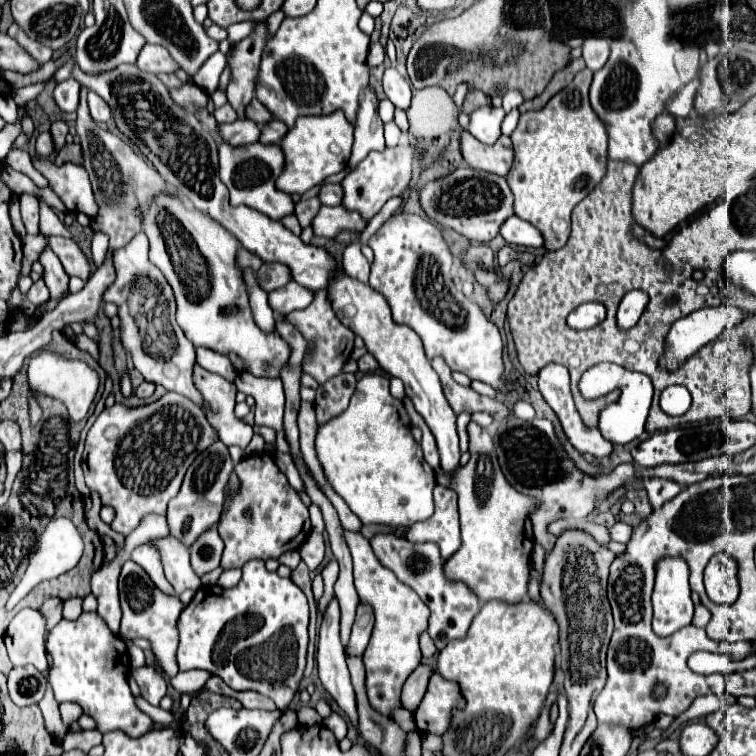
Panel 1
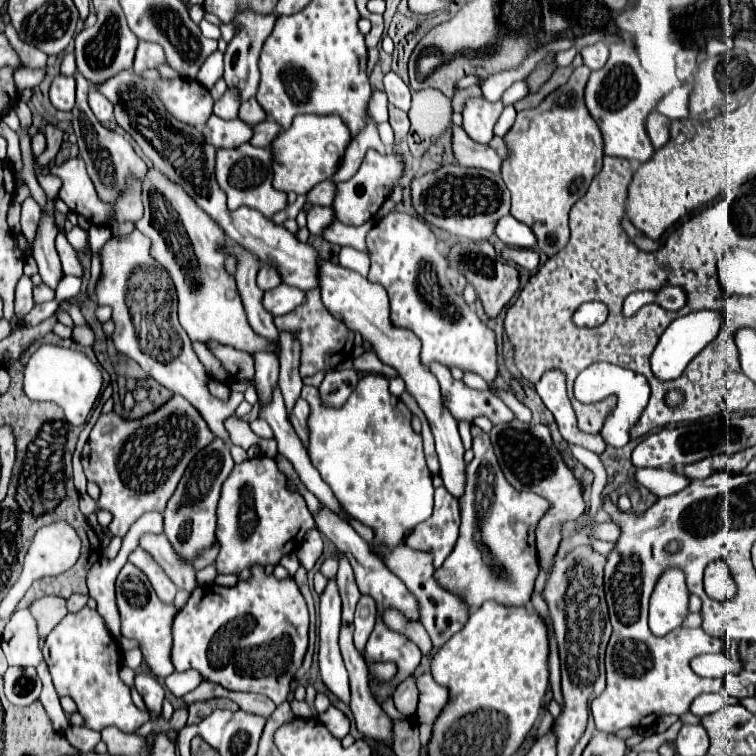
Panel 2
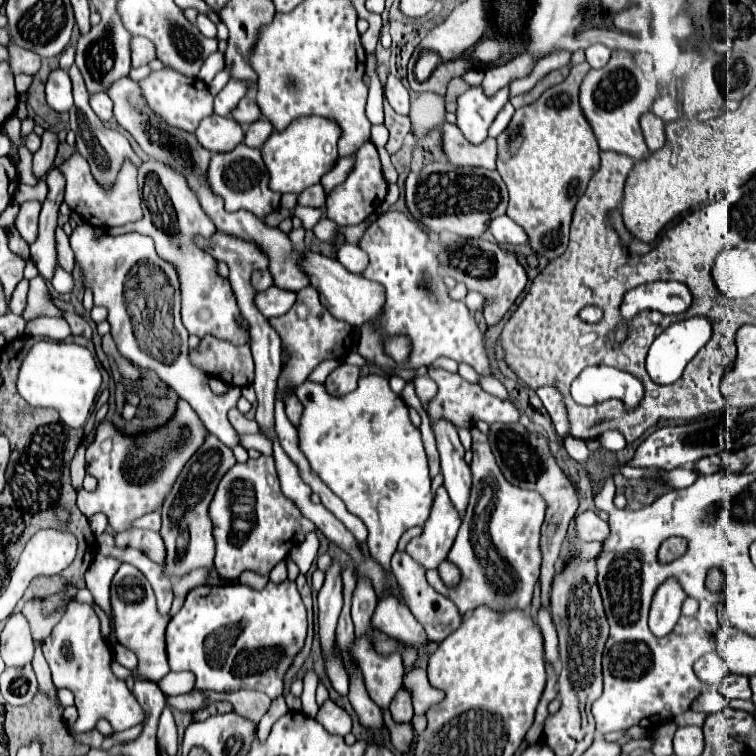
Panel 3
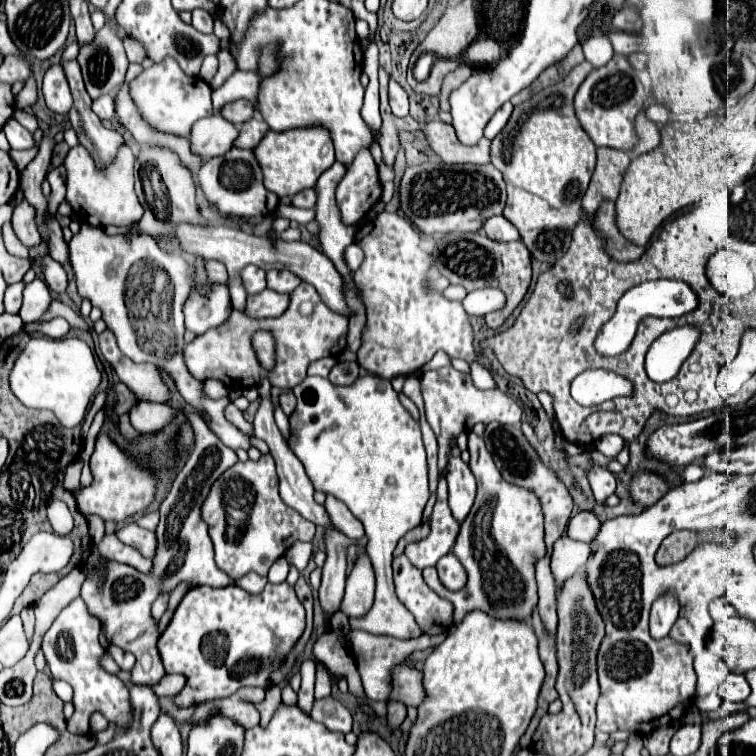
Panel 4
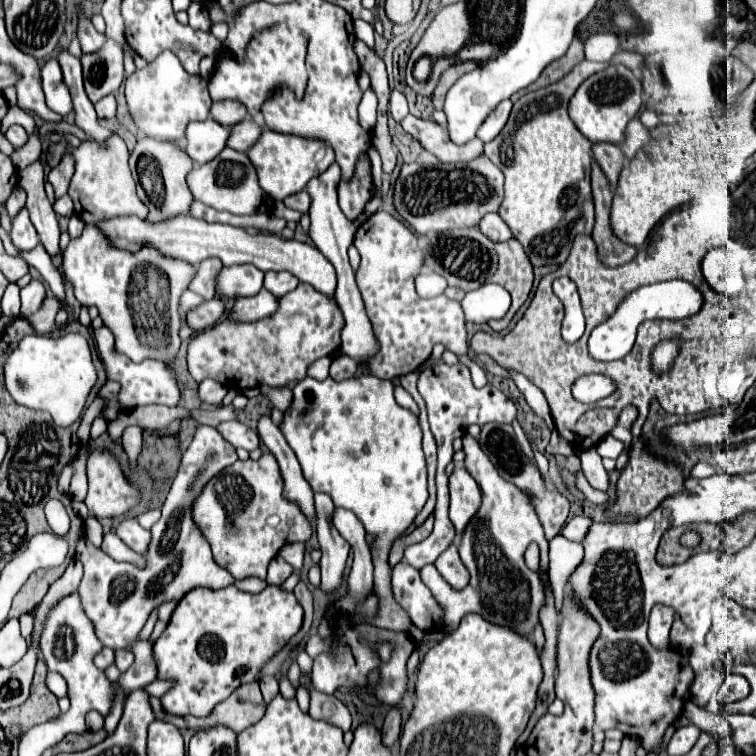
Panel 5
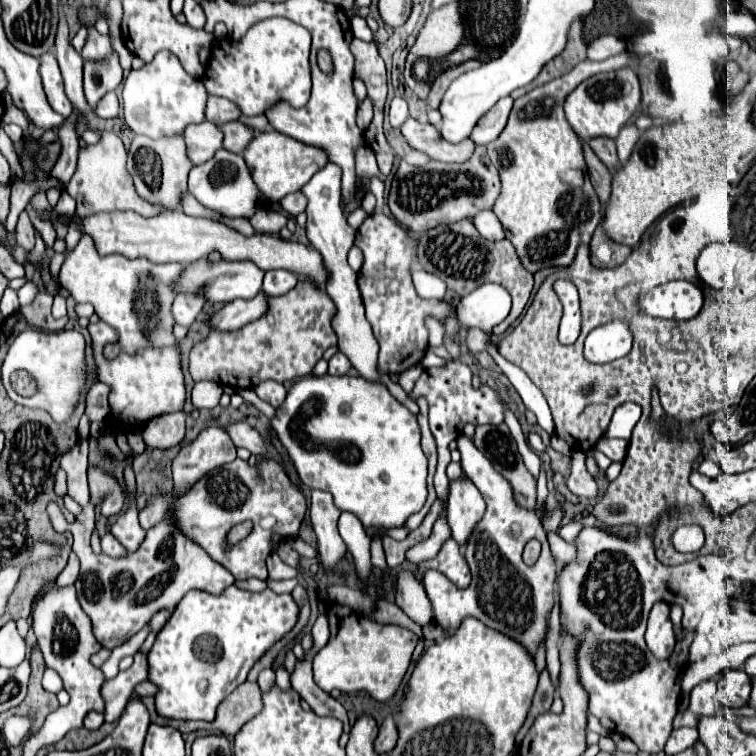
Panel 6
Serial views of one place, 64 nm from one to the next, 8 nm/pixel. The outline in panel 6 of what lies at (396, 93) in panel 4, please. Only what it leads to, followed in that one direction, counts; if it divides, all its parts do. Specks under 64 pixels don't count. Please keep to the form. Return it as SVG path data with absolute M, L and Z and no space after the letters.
M396 96L392 100L392 104L390 104L390 116L388 118L390 118L392 128L400 128L404 124L404 120L408 118L408 106L406 106L406 100L404 98Z

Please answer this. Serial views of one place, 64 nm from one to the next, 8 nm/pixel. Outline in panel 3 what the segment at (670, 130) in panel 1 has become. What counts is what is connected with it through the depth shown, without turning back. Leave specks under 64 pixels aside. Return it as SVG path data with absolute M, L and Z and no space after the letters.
M646 112L640 118L640 128L646 134L646 144L650 152L658 150L664 144L664 122L656 118L652 112Z

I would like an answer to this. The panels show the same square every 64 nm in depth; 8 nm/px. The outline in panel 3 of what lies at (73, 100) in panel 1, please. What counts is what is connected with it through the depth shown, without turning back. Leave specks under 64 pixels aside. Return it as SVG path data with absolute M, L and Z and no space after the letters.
M56 68L50 72L46 80L46 102L56 112L68 112L72 106L72 84L68 80L68 74L62 68Z

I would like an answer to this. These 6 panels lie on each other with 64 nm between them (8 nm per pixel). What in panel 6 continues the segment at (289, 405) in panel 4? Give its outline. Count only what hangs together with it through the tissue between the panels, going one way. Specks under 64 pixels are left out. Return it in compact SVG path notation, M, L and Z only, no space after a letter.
M264 380L264 382L256 384L254 392L274 408L278 408L284 402L284 396L286 396L286 388L276 380Z

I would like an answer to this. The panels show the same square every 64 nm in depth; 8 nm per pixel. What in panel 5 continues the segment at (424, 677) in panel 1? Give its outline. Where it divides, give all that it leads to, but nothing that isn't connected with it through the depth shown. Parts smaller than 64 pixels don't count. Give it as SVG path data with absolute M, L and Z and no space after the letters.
M392 708L388 714L386 714L386 720L384 720L384 726L382 726L382 744L386 748L392 748L396 742L398 742L398 736L400 736L400 710Z

